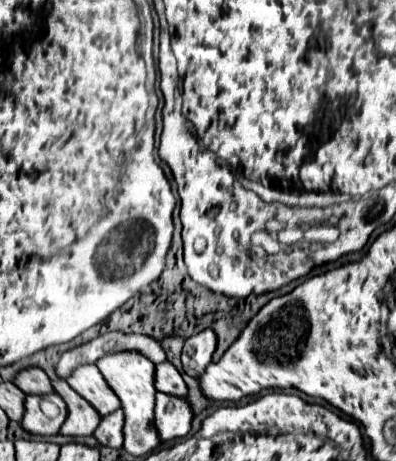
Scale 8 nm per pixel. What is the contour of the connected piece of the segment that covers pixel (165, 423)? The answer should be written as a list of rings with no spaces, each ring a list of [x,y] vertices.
[[[157,394],[153,426],[161,442],[183,438],[191,430],[193,412],[185,398],[169,398],[169,394]]]

